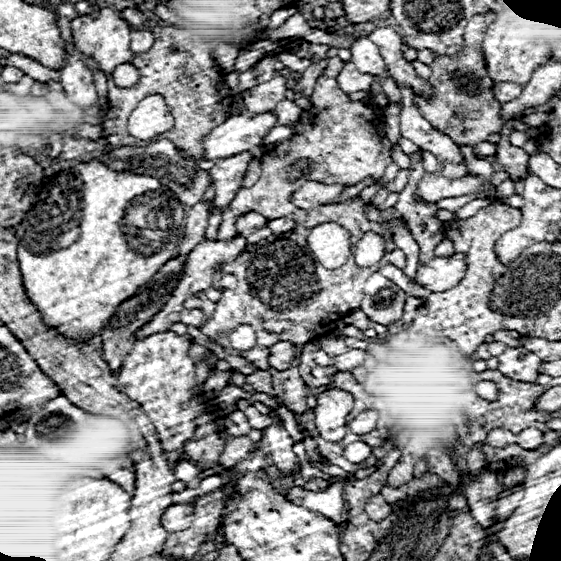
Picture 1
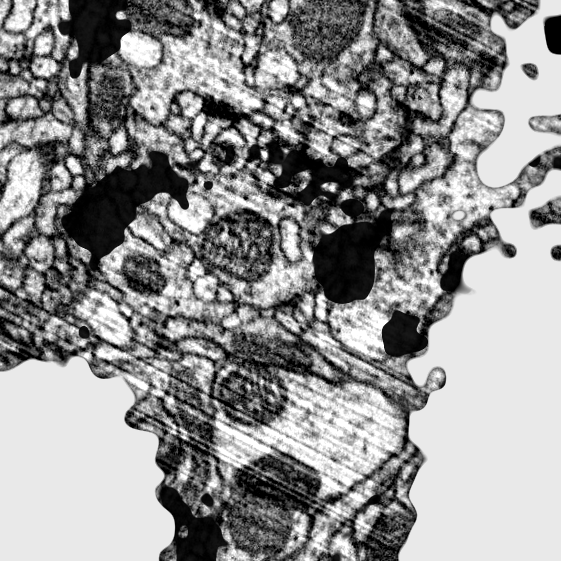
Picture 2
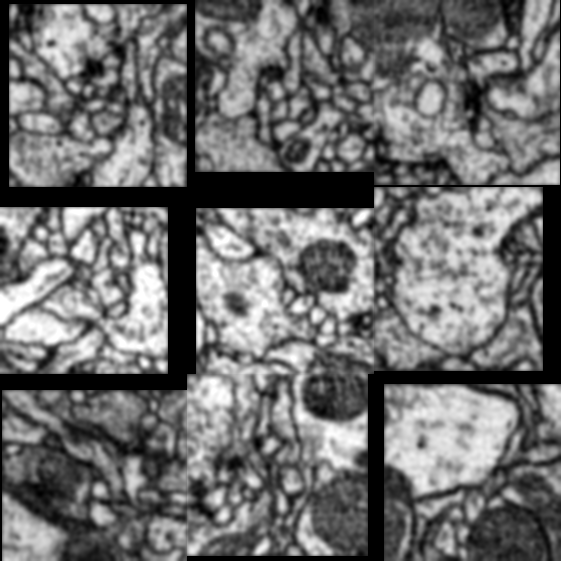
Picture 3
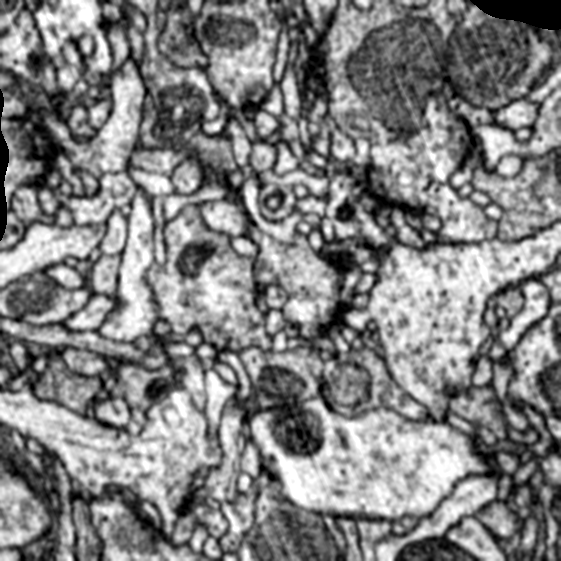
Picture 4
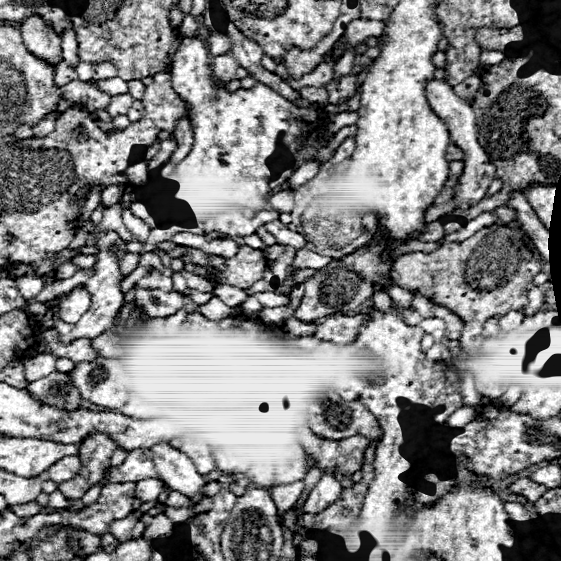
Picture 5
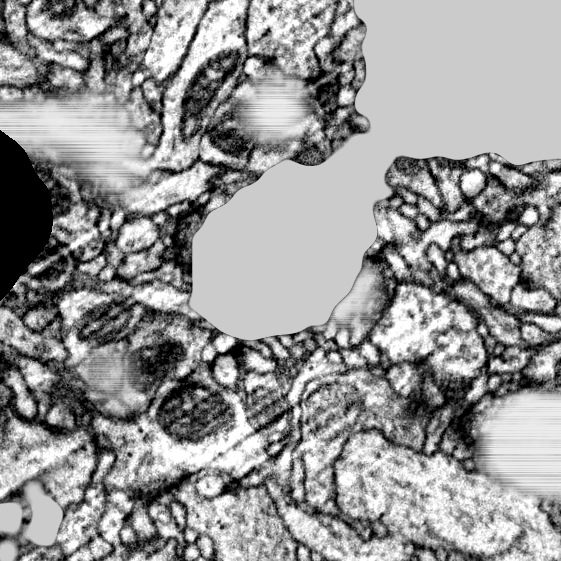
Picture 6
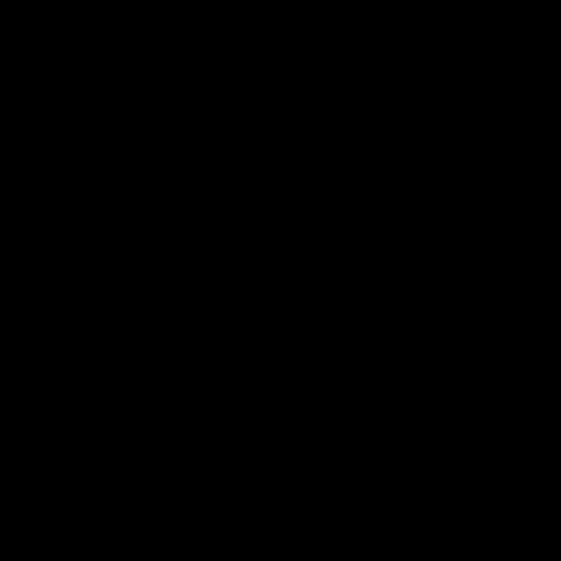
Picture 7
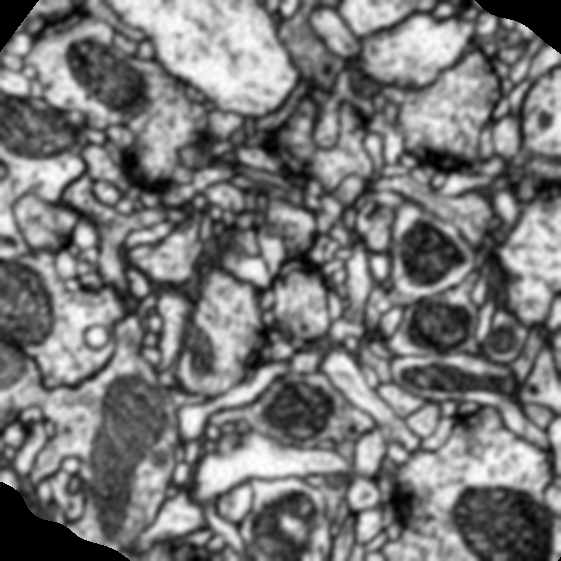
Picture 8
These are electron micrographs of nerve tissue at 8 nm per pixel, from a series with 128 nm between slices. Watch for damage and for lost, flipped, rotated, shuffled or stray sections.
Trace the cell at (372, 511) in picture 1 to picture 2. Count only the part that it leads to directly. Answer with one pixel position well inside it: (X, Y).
(436, 66)

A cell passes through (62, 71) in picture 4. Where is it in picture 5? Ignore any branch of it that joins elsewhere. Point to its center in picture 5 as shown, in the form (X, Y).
(30, 509)

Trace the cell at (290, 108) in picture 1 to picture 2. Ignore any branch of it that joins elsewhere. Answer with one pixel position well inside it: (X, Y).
(80, 273)

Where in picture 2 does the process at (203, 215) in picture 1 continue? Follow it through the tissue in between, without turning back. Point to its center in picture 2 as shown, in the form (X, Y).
(192, 346)

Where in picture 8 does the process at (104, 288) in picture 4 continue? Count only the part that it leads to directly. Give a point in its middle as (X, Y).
(403, 403)

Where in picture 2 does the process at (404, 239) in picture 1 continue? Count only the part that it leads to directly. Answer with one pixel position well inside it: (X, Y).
(199, 122)

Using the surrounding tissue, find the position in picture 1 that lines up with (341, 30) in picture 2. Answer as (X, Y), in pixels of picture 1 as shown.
(449, 445)

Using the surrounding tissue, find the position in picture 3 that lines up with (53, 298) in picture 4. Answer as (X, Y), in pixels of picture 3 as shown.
(63, 322)

